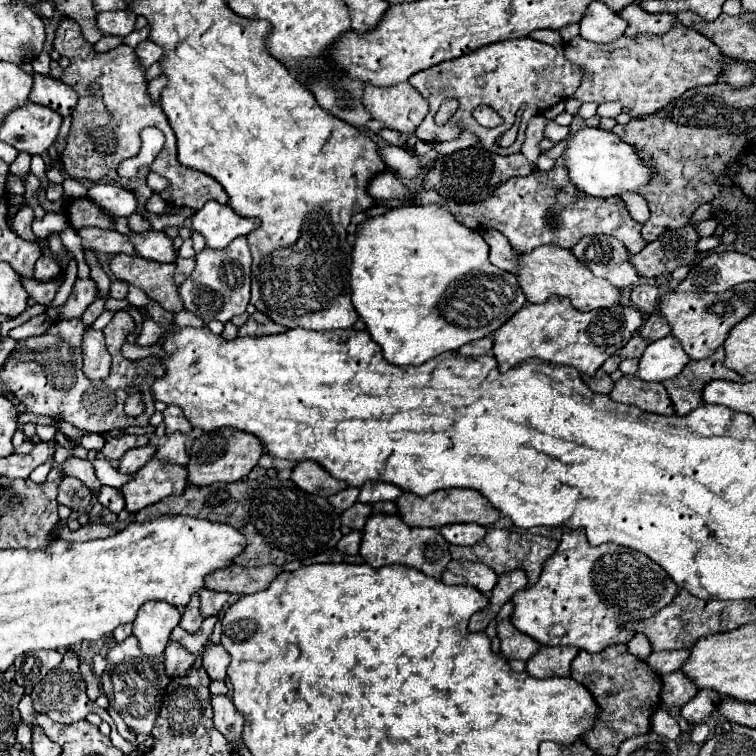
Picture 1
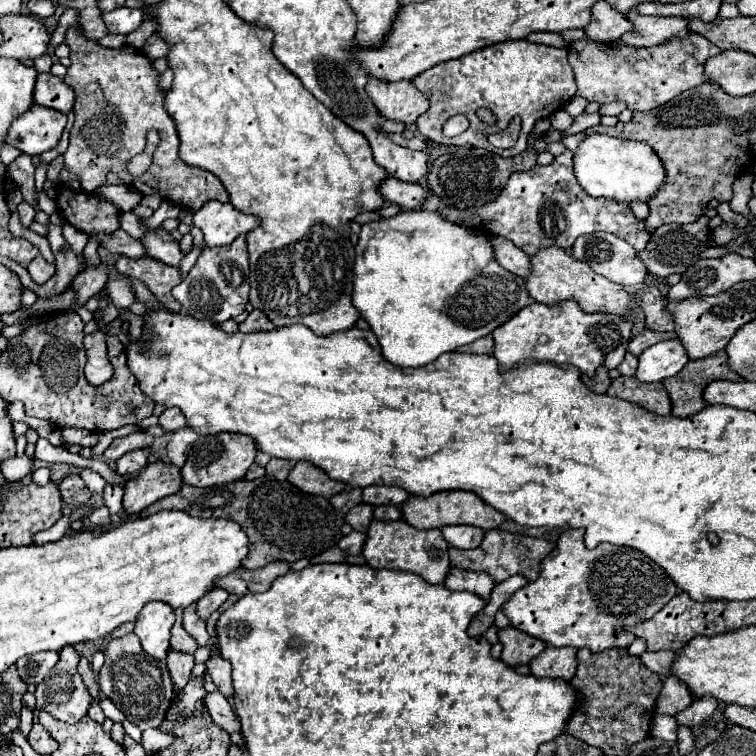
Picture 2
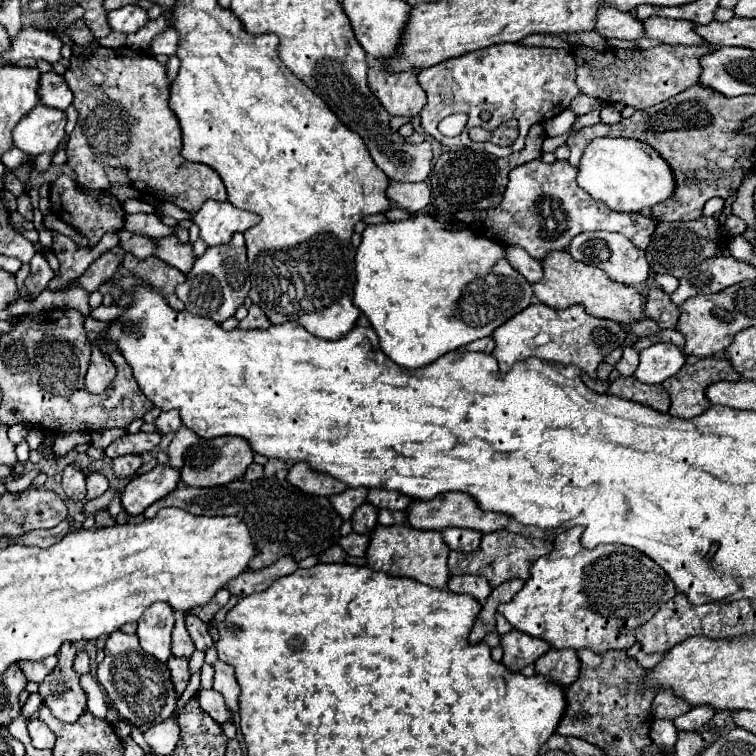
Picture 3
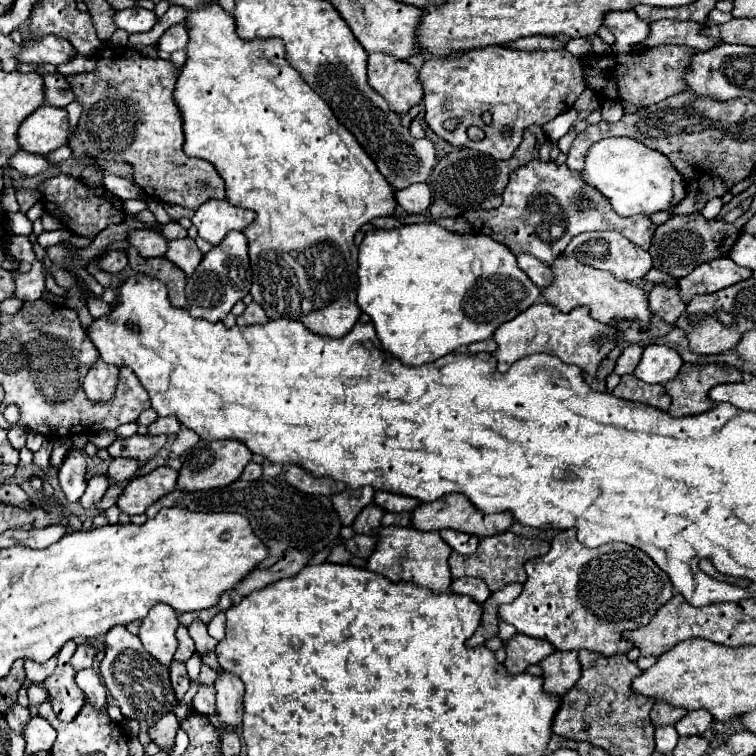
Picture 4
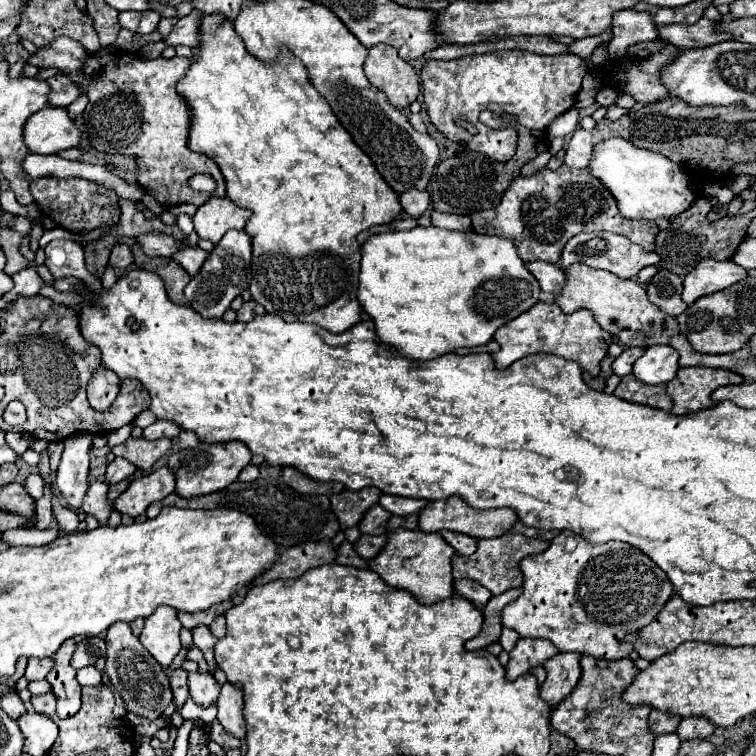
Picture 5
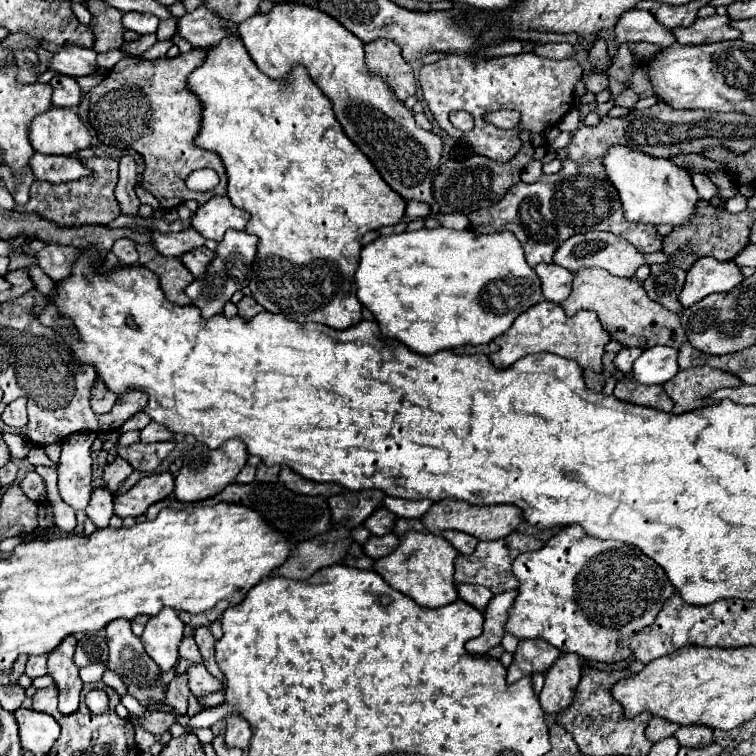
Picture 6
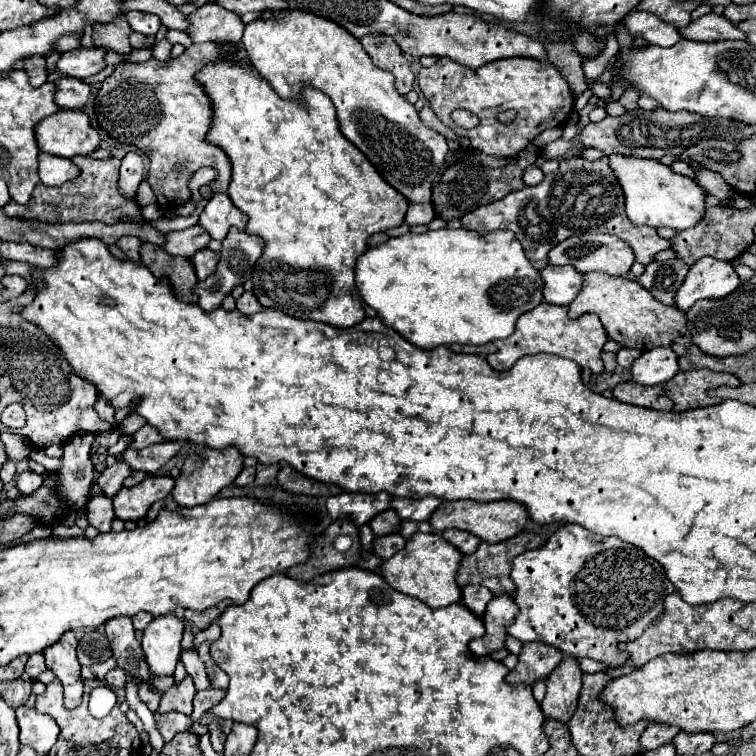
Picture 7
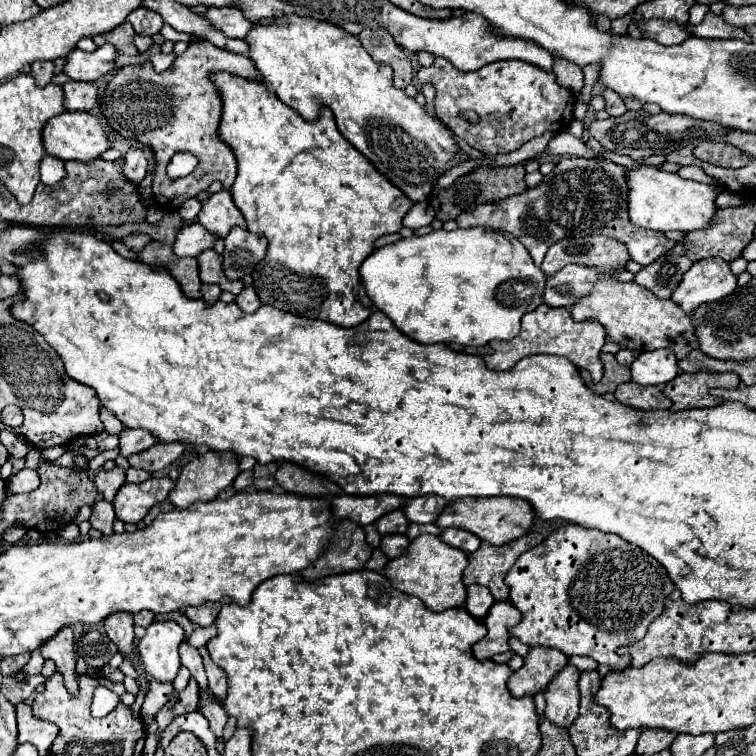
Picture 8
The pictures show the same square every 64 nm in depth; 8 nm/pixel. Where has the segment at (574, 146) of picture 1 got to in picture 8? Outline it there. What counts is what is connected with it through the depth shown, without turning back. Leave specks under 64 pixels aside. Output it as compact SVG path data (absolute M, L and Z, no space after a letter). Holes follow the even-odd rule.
M640 166L636 170L628 172L628 212L632 224L646 228L646 230L658 230L658 232L668 232L668 230L680 230L680 232L694 232L694 230L704 230L708 224L712 224L712 214L716 214L716 188L692 182L692 180L682 180L678 174L664 172L656 166Z

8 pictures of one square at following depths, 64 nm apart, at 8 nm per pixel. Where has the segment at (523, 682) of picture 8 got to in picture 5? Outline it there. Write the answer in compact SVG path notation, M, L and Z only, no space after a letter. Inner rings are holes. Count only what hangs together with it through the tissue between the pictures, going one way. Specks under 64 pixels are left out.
M520 638L510 652L510 662L506 666L506 678L512 682L522 674L528 674L532 668L542 666L546 660L558 654L558 648L550 640Z

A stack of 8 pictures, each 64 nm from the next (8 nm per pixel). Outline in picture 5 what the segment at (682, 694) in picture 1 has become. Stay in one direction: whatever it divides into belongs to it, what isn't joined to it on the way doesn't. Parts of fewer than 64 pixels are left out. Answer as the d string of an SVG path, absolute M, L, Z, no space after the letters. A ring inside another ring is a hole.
M660 710L650 712L650 732L654 736L672 734L672 732L676 732L678 724L680 724L680 718L676 718L676 716L670 716L670 714L660 712Z

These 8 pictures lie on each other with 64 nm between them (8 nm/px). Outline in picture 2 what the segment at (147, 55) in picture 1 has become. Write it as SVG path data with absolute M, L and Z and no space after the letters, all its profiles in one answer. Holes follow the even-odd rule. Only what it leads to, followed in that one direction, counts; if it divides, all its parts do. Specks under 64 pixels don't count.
M152 34L152 36L146 40L146 44L144 44L142 52L144 52L144 54L150 58L150 60L164 58L164 56L168 56L168 52L170 52L170 44L168 44L168 42L166 42L162 36Z

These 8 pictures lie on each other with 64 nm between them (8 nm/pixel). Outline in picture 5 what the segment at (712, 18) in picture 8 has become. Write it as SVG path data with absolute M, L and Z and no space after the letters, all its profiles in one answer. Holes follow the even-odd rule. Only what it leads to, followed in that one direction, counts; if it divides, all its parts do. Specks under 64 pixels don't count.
M700 18L696 24L668 24L668 26L658 26L660 40L666 44L674 44L678 48L698 48L698 46L712 46L724 40L732 40L732 34L728 32L718 32L716 26L720 22Z

